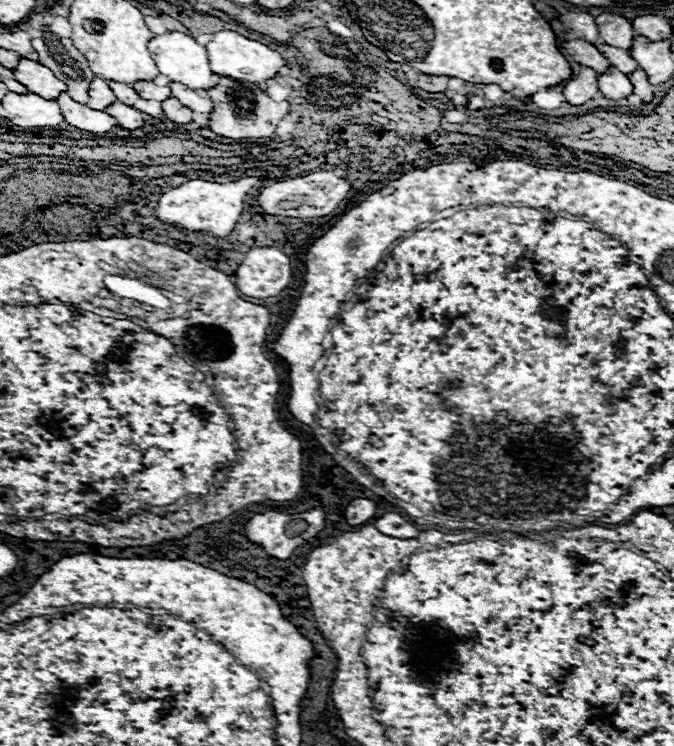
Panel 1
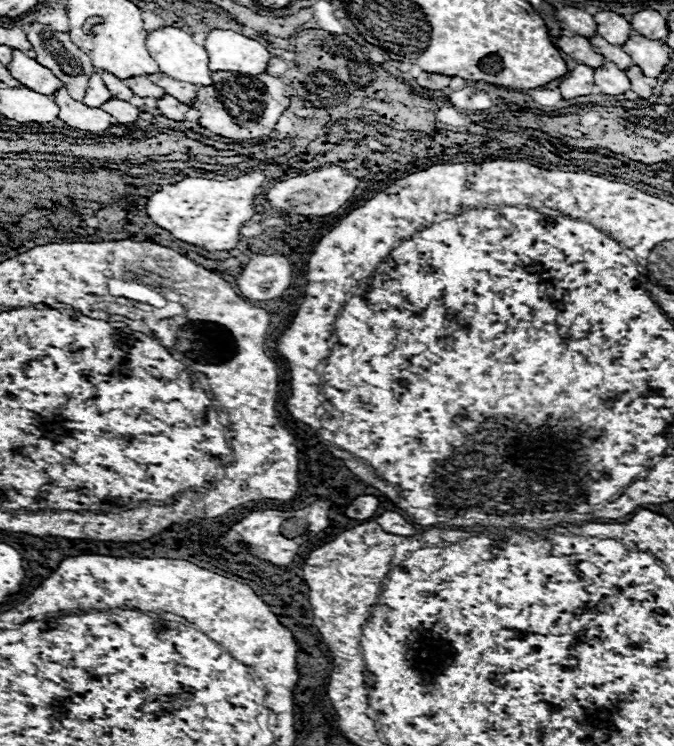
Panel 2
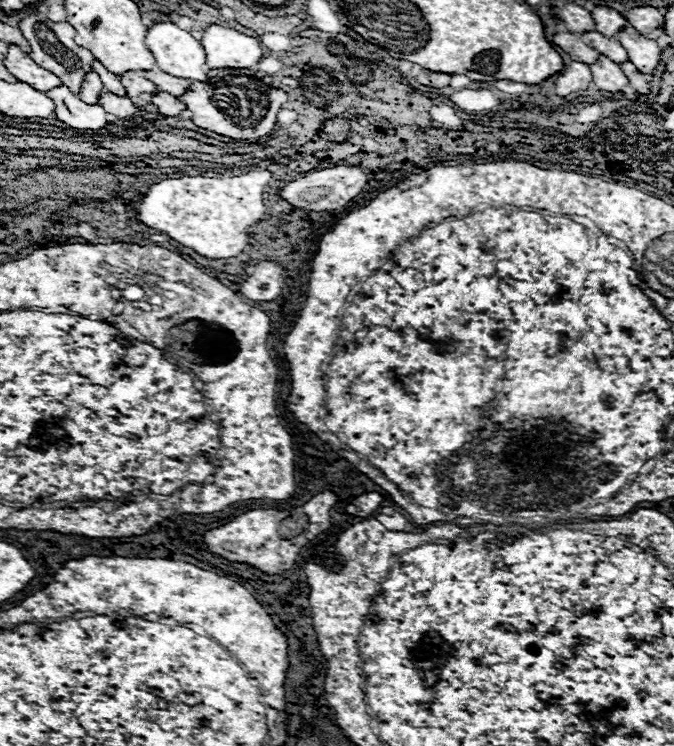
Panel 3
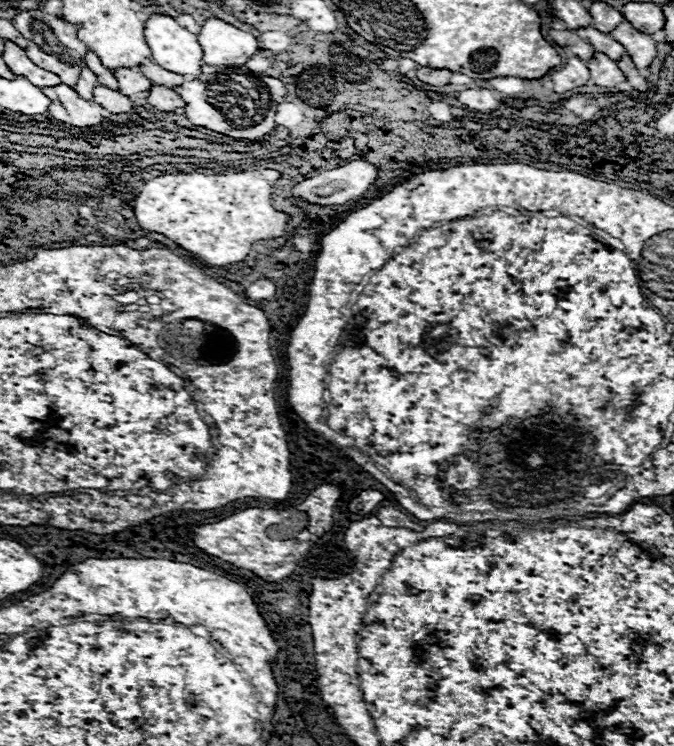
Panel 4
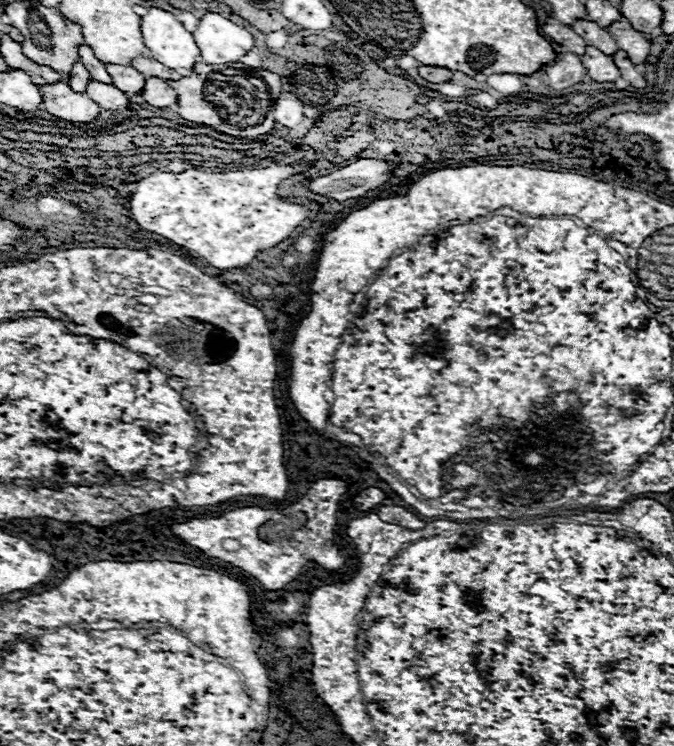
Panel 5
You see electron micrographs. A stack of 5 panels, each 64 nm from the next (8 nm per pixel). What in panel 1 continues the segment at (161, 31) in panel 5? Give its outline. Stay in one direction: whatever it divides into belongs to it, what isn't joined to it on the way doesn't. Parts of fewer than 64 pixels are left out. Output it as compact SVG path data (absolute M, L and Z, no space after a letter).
M168 32L168 34L152 38L148 42L148 50L150 50L160 74L166 76L170 82L180 82L192 90L208 90L220 82L220 78L208 66L206 48L196 44L196 40L192 36L186 36L182 32Z

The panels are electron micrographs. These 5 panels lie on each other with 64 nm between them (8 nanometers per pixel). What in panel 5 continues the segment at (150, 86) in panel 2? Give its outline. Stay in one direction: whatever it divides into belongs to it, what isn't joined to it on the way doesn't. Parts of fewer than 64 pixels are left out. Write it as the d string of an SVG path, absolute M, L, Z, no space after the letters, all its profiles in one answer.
M106 64L108 74L114 78L114 86L118 86L118 90L122 90L124 94L136 94L142 92L146 78L134 70L132 66L120 66L120 64Z

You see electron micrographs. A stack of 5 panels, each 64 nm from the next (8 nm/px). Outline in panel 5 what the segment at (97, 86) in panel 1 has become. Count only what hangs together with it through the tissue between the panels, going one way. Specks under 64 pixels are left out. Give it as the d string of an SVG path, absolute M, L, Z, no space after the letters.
M78 62L78 64L74 64L74 68L72 68L72 78L70 78L68 86L70 86L72 90L86 92L86 86L88 86L88 82L90 82L90 80L92 80L90 72L84 68L84 64L82 64L82 62Z

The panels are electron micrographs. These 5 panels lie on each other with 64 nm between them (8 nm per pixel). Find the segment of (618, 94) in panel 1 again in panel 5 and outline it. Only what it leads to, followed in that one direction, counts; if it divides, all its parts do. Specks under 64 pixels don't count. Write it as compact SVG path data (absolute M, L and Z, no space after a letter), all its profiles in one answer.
M594 46L586 48L586 56L582 56L582 64L588 70L588 76L594 82L616 82L620 78L620 70L610 56L596 50Z

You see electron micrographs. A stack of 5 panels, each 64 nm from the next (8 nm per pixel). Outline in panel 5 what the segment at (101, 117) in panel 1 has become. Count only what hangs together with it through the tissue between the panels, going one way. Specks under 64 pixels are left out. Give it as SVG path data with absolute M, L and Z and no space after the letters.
M64 82L46 84L40 86L40 90L42 90L42 98L46 98L44 108L56 118L74 124L86 124L86 122L94 122L100 116L102 108L96 102L92 102L86 94L74 92Z

